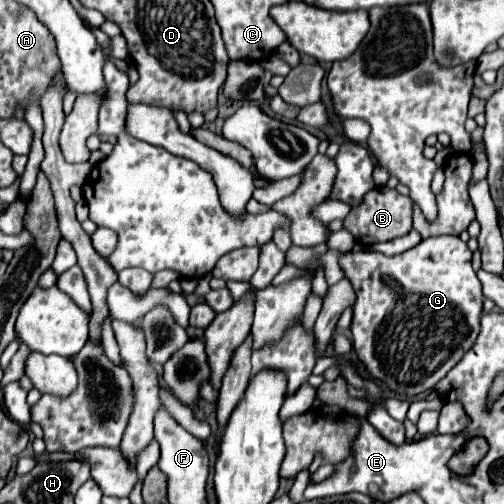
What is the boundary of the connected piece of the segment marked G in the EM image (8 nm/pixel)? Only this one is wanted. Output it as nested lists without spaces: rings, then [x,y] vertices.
[[[437,236],[437,238],[427,238],[421,240],[415,248],[397,254],[397,256],[383,256],[379,252],[373,250],[365,250],[365,254],[353,254],[353,252],[345,252],[339,256],[341,260],[341,270],[345,272],[345,276],[351,280],[355,292],[357,292],[357,300],[353,304],[353,322],[351,322],[351,334],[353,334],[353,350],[359,358],[359,362],[365,366],[365,370],[369,372],[369,376],[377,382],[383,382],[385,386],[389,386],[389,390],[403,394],[405,398],[415,398],[427,390],[431,390],[463,356],[465,352],[469,352],[469,348],[473,348],[477,336],[479,336],[479,316],[483,310],[483,294],[481,294],[481,282],[471,266],[471,250],[467,248],[467,244],[457,238],[457,236]]]

